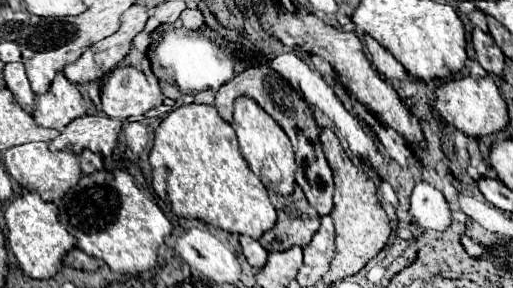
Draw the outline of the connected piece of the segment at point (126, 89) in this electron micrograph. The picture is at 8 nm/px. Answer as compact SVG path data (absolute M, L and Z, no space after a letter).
M116 67L108 79L104 81L104 87L102 87L102 107L104 107L104 113L108 117L114 117L114 119L128 119L128 117L134 117L134 115L146 115L146 111L150 111L152 107L156 105L162 105L164 101L164 95L160 91L159 82L157 80L157 87L152 87L146 79L146 75L136 69L136 67Z

